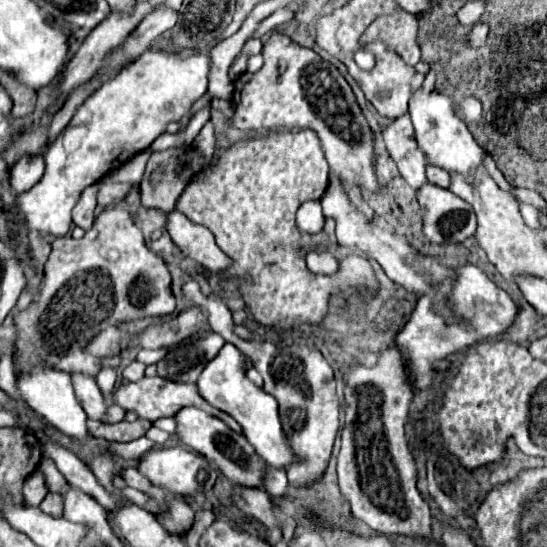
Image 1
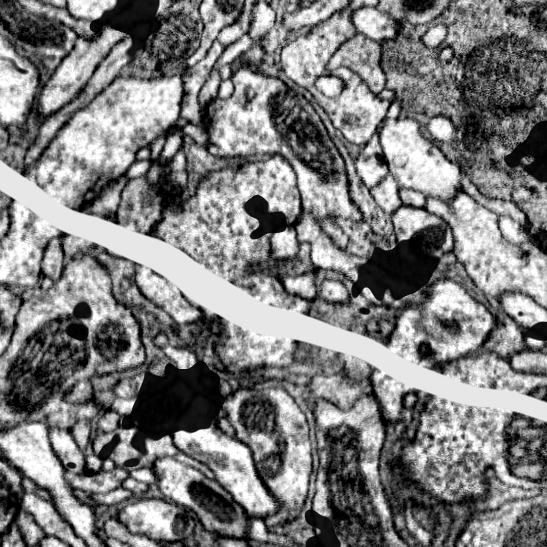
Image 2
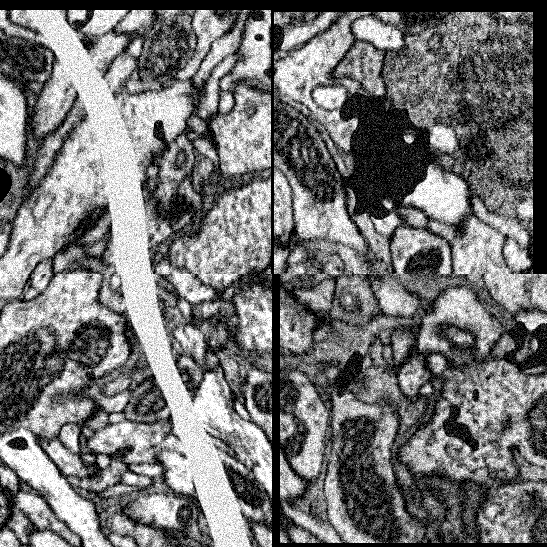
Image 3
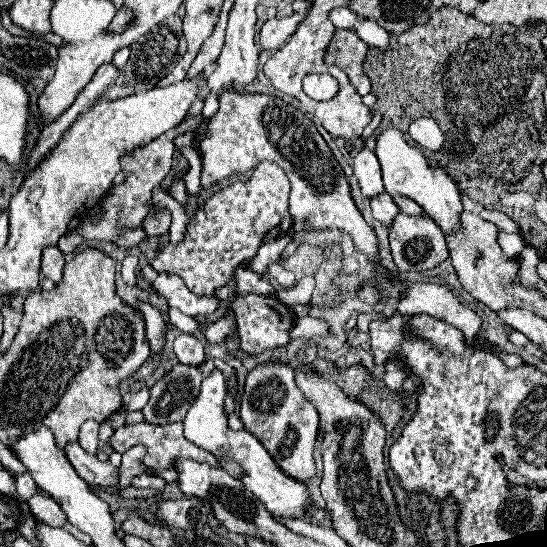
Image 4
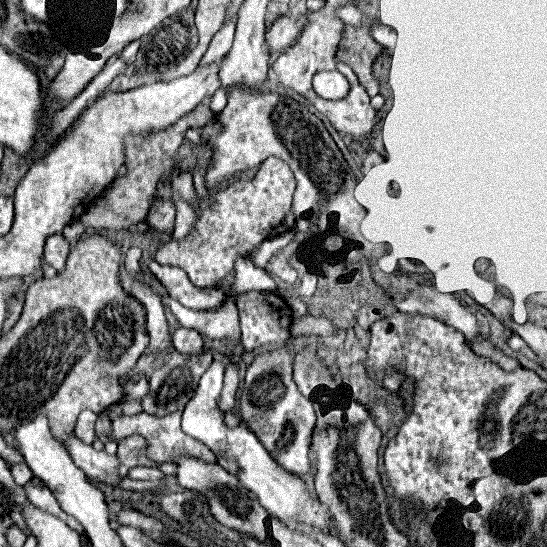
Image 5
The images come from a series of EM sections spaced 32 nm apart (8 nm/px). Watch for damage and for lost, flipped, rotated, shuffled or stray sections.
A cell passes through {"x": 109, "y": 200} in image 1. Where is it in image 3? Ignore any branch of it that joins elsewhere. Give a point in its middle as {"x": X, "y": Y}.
{"x": 65, "y": 259}

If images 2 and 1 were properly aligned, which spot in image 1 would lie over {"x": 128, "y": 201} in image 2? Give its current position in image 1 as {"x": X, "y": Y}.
{"x": 153, "y": 173}

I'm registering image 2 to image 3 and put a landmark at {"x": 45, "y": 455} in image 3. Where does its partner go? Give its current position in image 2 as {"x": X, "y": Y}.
{"x": 54, "y": 453}

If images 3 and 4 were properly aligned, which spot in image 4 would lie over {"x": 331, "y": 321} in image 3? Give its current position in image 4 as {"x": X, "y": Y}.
{"x": 310, "y": 316}

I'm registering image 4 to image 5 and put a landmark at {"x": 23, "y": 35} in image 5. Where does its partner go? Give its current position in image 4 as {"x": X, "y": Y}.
{"x": 12, "y": 48}

